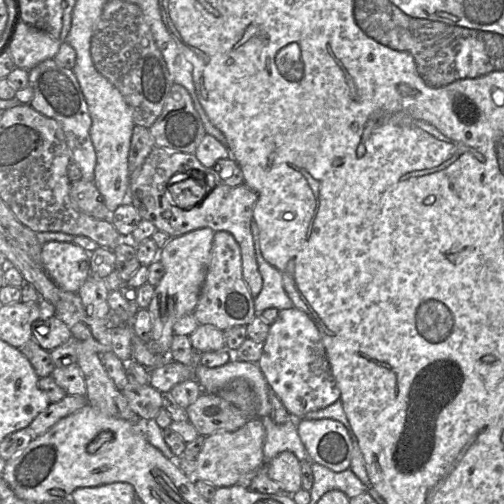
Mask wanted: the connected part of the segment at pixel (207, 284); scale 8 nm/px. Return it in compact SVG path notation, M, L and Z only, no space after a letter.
M228 232L214 234L205 281L193 314L200 325L213 325L222 331L234 326L246 326L256 316L254 297L242 275L240 246Z

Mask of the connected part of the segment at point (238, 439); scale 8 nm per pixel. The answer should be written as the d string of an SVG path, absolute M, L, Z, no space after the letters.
M250 418L234 432L217 431L206 436L204 445L196 458L197 467L192 478L195 481L202 480L210 483L216 488L236 485L244 474L265 463L264 441L265 429L260 418Z

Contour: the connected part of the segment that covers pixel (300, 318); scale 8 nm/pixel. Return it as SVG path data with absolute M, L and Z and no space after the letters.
M296 307L279 310L276 321L270 325L257 364L284 407L296 420L340 399L340 389L333 376L320 332L313 320Z

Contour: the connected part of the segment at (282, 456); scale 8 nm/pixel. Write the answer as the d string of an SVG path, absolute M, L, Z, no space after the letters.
M283 451L279 453L268 463L267 475L280 485L285 494L293 495L302 488L301 462L295 454L290 451Z

